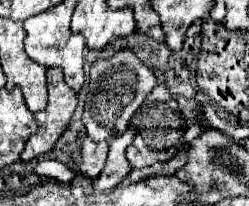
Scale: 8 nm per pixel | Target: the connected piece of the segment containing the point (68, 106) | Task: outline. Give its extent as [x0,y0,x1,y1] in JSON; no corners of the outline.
[22,67,76,161]

